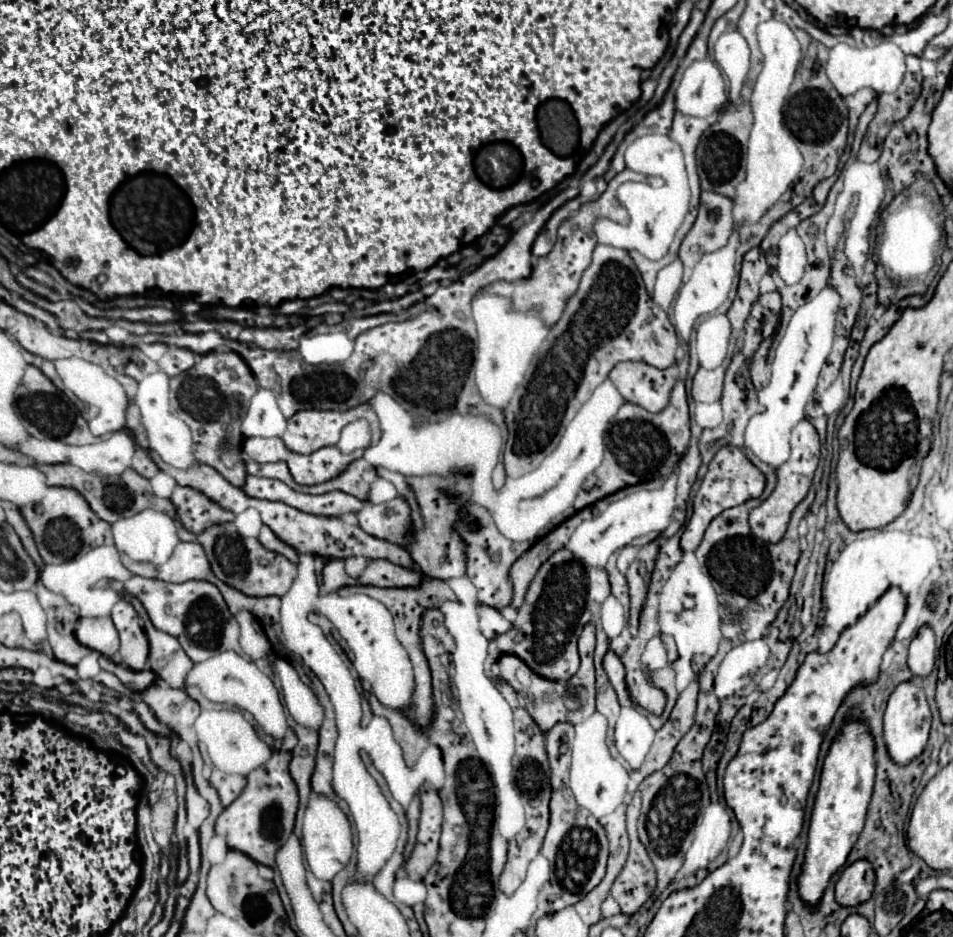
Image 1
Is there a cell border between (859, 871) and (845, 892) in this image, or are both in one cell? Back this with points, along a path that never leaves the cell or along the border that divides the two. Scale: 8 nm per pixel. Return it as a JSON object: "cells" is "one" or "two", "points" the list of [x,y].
{"cells":"one","points":[[850,884]]}

